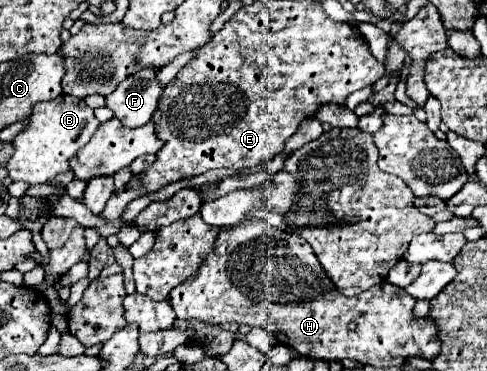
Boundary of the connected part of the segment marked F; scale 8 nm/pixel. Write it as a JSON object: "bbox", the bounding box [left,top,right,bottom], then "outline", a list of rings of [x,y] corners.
{"bbox":[105,69,163,129],"outline":[[[143,69],[125,79],[111,95],[105,97],[105,107],[129,129],[151,121],[163,87],[157,83],[157,71]]]}

